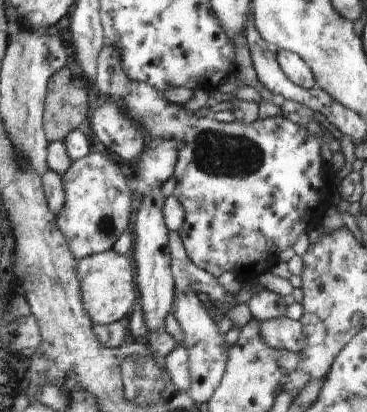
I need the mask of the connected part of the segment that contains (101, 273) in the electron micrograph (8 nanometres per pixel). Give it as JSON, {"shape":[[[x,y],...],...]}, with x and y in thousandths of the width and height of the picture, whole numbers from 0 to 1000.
{"shape":[[[308,604],[243,619],[213,633],[207,672],[215,682],[226,748],[256,789],[302,786],[346,772],[360,755],[373,704],[365,687],[362,631],[354,624],[327,619]]]}

